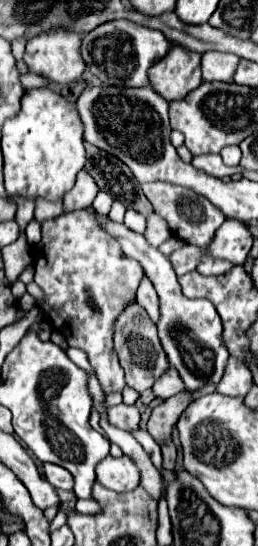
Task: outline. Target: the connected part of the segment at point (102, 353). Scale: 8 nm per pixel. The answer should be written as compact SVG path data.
M87 208L45 220L41 228L43 238L35 246L35 282L45 292L45 300L39 306L47 322L67 338L67 344L87 354L105 396L123 392L127 384L113 352L113 320L135 298L143 268L123 254L117 240L99 226L97 216Z

